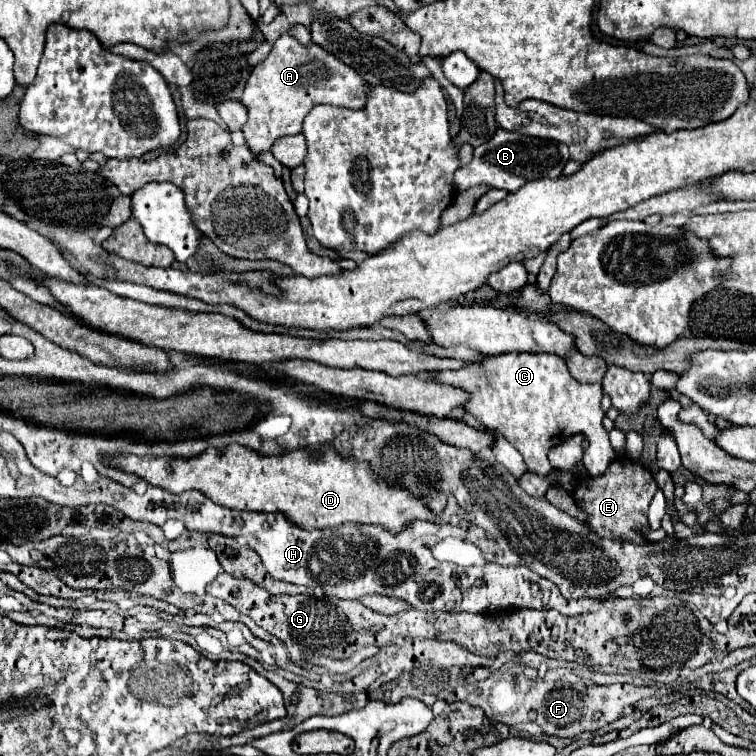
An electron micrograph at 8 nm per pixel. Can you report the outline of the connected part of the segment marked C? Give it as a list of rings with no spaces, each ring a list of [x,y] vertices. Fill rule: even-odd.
[[[510,352],[486,356],[480,362],[466,362],[460,370],[430,372],[428,378],[438,384],[466,390],[470,400],[464,404],[464,412],[474,416],[484,428],[502,434],[522,454],[530,472],[546,476],[553,468],[548,460],[548,450],[572,434],[584,434],[590,442],[582,458],[590,477],[603,474],[616,458],[608,440],[608,430],[602,426],[602,386],[580,384],[574,380],[566,362],[556,354]]]

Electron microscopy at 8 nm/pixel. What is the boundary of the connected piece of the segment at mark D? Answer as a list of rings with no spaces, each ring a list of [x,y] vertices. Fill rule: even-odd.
[[[232,444],[226,446],[222,450],[214,450],[208,448],[206,452],[202,452],[196,458],[190,460],[182,460],[182,458],[138,458],[132,454],[126,456],[116,456],[110,458],[108,462],[112,462],[114,466],[126,470],[126,472],[134,472],[138,474],[142,480],[146,480],[152,486],[158,486],[162,490],[168,490],[172,494],[182,494],[186,490],[200,490],[204,492],[210,500],[214,500],[216,504],[224,504],[226,508],[234,508],[234,510],[254,510],[254,512],[284,512],[292,522],[296,522],[298,526],[304,528],[332,528],[344,522],[370,522],[370,524],[378,524],[386,530],[392,532],[400,532],[410,520],[432,520],[434,516],[424,510],[426,506],[404,506],[404,492],[402,488],[388,488],[382,482],[376,482],[372,472],[368,470],[366,464],[354,464],[354,462],[346,462],[342,460],[330,446],[324,448],[322,458],[318,460],[310,460],[306,450],[294,450],[294,452],[286,452],[280,456],[260,456],[258,452]]]

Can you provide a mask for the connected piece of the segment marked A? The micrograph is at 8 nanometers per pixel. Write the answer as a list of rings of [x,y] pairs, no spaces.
[[[282,34],[274,42],[268,58],[254,66],[242,94],[242,102],[248,106],[248,122],[242,128],[248,148],[258,158],[262,150],[272,148],[276,138],[298,134],[306,114],[316,104],[362,108],[364,90],[366,82],[360,74],[334,58],[334,54],[324,52],[324,48],[316,44],[302,46],[292,36]]]

